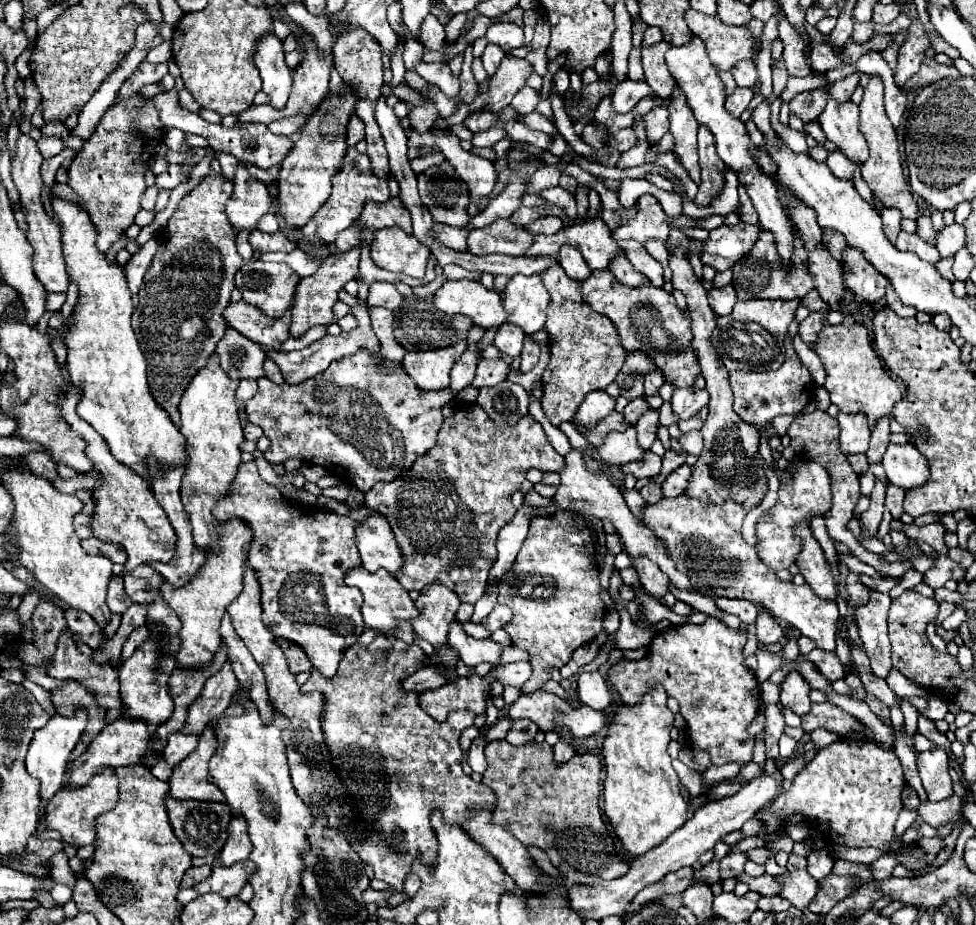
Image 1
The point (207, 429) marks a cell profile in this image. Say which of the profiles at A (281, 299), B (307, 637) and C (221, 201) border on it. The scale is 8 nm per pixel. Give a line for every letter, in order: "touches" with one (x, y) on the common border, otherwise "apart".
A: apart
B: touches (226, 496)
C: touches (188, 386)

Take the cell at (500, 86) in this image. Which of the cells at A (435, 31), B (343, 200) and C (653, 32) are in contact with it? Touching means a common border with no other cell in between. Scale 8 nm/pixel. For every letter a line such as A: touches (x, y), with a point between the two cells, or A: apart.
A: apart
B: apart
C: apart

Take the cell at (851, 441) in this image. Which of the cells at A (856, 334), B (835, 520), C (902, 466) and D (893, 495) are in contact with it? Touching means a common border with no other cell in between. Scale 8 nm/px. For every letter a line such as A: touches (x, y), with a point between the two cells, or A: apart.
A: touches (862, 413)
B: touches (838, 437)
C: apart
D: apart

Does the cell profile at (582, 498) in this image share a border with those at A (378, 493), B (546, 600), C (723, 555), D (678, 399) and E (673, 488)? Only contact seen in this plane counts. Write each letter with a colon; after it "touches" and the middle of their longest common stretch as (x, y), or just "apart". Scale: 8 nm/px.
A: touches (563, 464)
B: touches (570, 510)
C: touches (669, 553)
D: apart
E: apart

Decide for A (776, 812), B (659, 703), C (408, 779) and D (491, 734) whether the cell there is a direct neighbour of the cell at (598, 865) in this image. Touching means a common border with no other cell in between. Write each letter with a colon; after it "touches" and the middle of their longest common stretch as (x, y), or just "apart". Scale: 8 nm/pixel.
A: apart
B: touches (602, 782)
C: touches (493, 792)
D: touches (496, 739)

